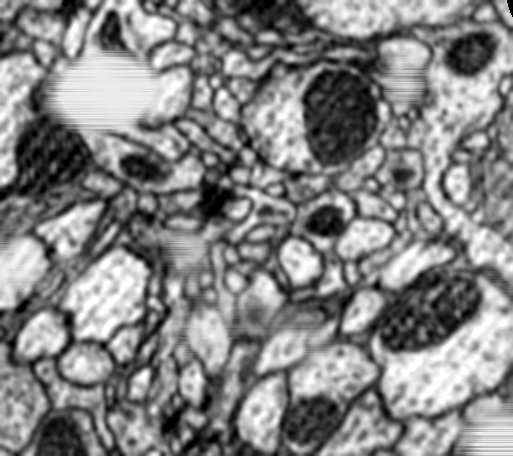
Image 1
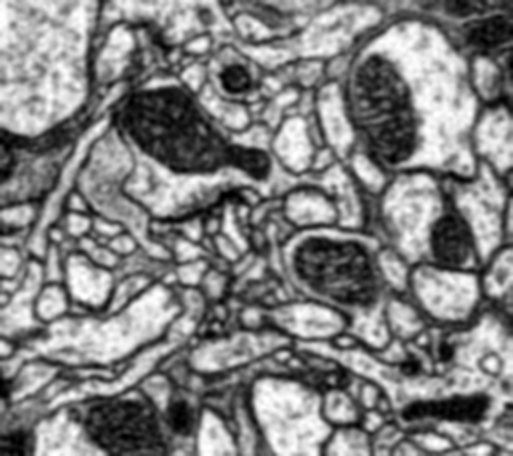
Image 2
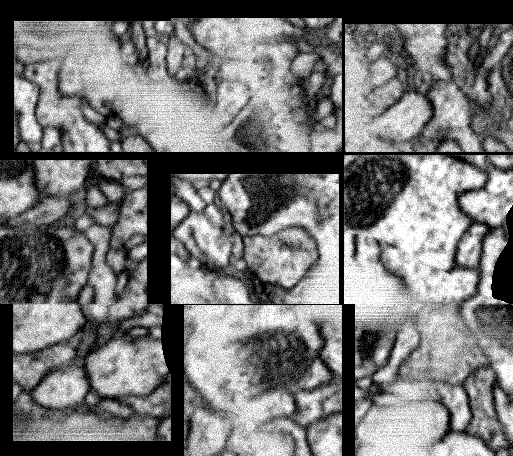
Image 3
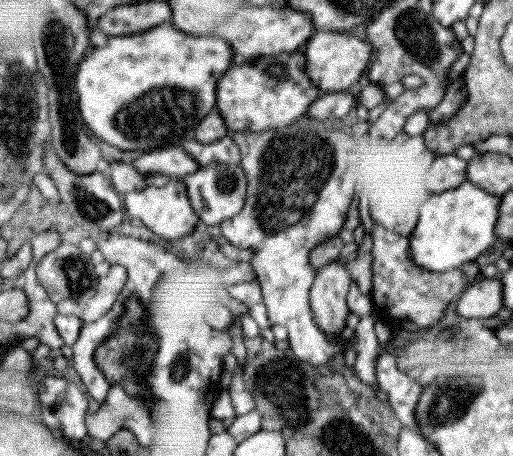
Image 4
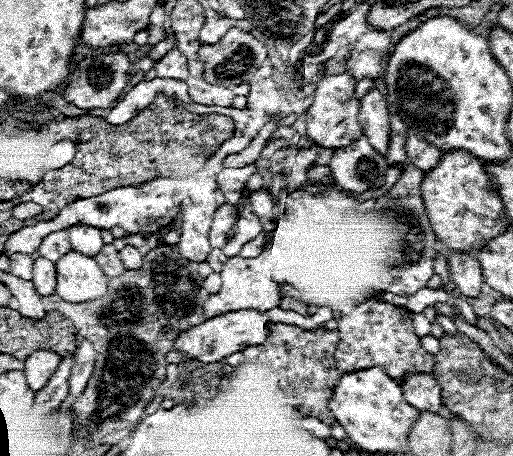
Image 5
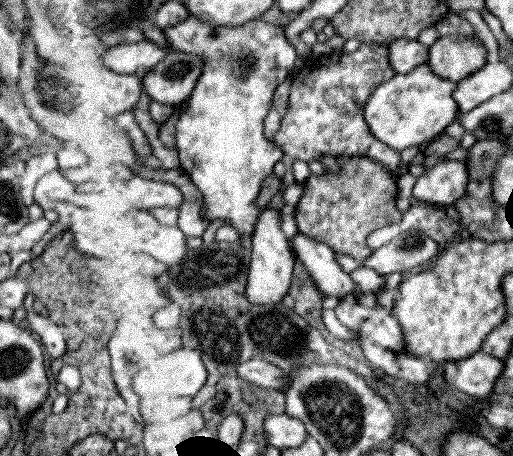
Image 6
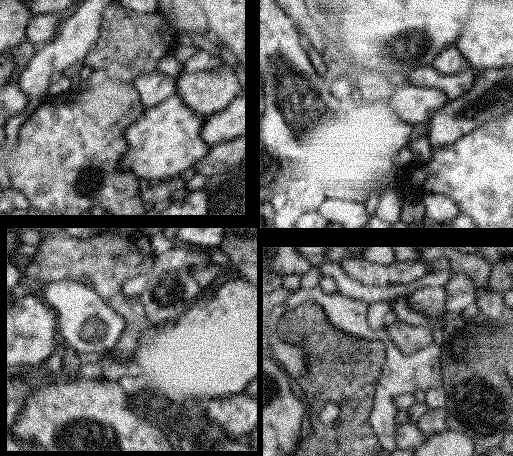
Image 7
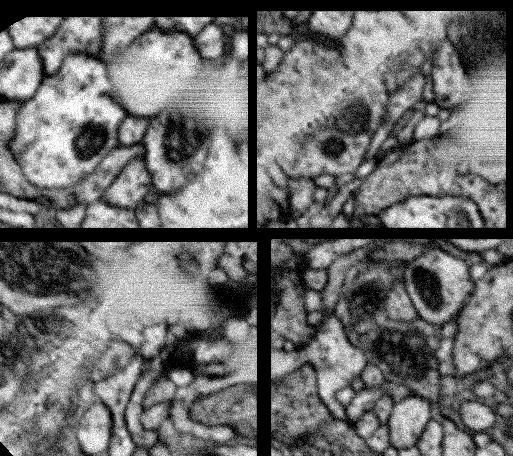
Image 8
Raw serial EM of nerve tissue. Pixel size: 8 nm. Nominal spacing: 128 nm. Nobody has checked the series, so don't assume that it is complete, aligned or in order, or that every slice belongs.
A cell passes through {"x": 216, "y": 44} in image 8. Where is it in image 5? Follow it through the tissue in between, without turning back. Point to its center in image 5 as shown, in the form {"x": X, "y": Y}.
{"x": 465, "y": 272}

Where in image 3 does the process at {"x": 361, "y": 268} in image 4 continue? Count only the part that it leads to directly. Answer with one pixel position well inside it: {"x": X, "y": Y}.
{"x": 139, "y": 39}

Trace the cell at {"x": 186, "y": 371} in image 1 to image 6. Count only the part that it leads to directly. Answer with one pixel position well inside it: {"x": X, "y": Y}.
{"x": 221, "y": 142}

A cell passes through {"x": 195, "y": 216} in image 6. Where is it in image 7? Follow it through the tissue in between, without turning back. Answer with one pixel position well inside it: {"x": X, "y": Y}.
{"x": 458, "y": 303}

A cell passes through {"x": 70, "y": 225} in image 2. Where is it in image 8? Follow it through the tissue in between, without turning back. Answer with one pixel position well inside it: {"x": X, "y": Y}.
{"x": 366, "y": 427}

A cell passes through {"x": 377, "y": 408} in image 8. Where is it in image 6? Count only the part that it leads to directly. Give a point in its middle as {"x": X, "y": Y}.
{"x": 167, "y": 342}

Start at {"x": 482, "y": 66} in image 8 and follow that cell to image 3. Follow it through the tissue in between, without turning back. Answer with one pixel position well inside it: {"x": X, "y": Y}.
{"x": 139, "y": 431}

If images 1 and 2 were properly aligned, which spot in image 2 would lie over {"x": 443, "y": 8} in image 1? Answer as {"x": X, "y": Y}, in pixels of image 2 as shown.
{"x": 85, "y": 6}

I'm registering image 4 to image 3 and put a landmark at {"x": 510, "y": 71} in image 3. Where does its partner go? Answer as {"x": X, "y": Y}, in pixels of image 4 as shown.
{"x": 411, "y": 412}

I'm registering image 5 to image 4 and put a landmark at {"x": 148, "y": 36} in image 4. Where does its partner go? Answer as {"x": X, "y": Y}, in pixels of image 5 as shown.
{"x": 491, "y": 63}

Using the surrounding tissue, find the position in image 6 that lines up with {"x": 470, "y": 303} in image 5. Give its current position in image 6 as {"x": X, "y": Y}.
{"x": 315, "y": 0}

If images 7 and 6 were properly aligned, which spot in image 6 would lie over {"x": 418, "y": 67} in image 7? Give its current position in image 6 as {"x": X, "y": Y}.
{"x": 151, "y": 14}

